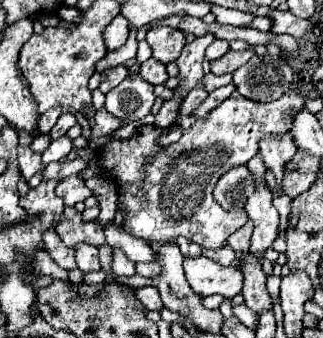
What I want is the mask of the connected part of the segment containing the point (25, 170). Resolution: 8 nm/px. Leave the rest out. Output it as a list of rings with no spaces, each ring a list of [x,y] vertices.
[[[18,131],[20,133],[20,143],[18,143],[18,163],[20,163],[20,171],[22,171],[22,177],[26,181],[30,181],[36,173],[42,171],[42,159],[38,153],[30,151],[28,145],[30,145],[30,133],[26,131]]]

